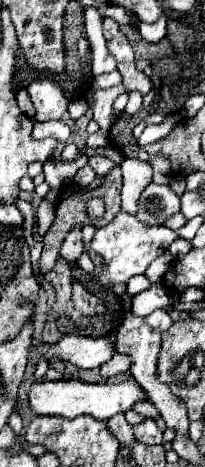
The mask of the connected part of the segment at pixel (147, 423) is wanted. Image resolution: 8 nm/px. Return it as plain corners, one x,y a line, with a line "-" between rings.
143,419
139,425
133,427
133,431
135,439
145,445
159,445
163,439
163,431
157,427
155,419

